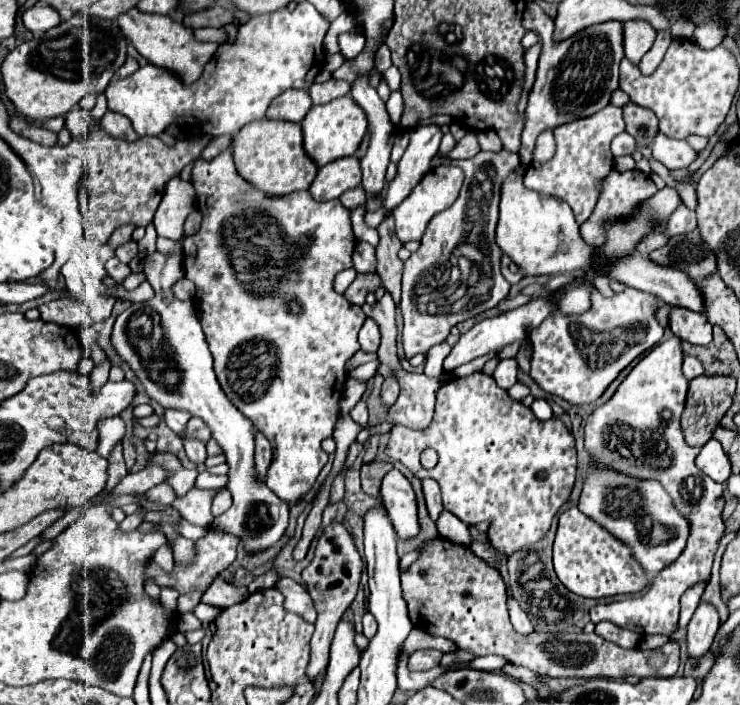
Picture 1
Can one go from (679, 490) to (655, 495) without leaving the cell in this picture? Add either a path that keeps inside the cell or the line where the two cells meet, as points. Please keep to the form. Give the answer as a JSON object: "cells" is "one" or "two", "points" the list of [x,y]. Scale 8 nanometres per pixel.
{"cells":"two","points":[[622,474],[628,474],[638,479],[655,479],[659,481],[670,494],[670,497],[672,497],[677,510],[689,519],[690,529]]}

